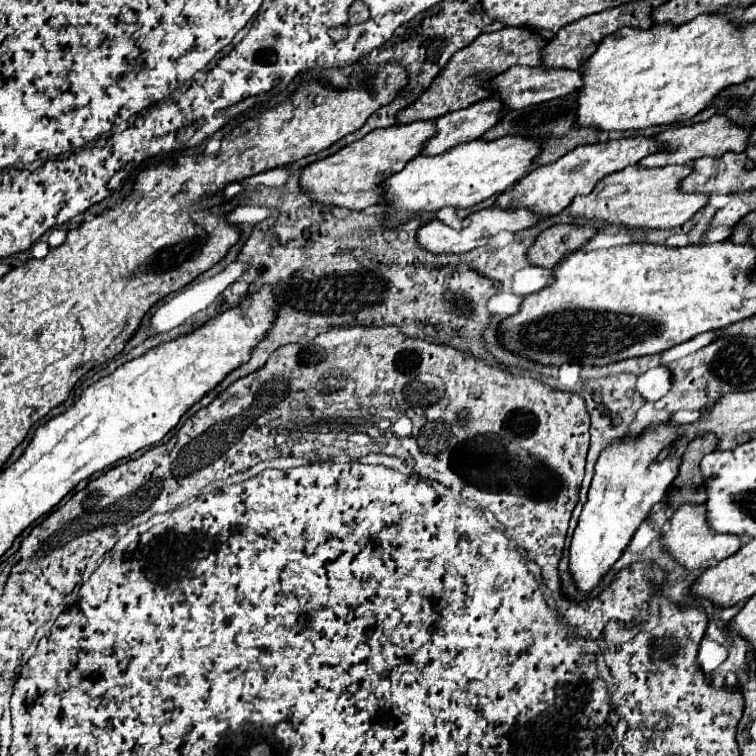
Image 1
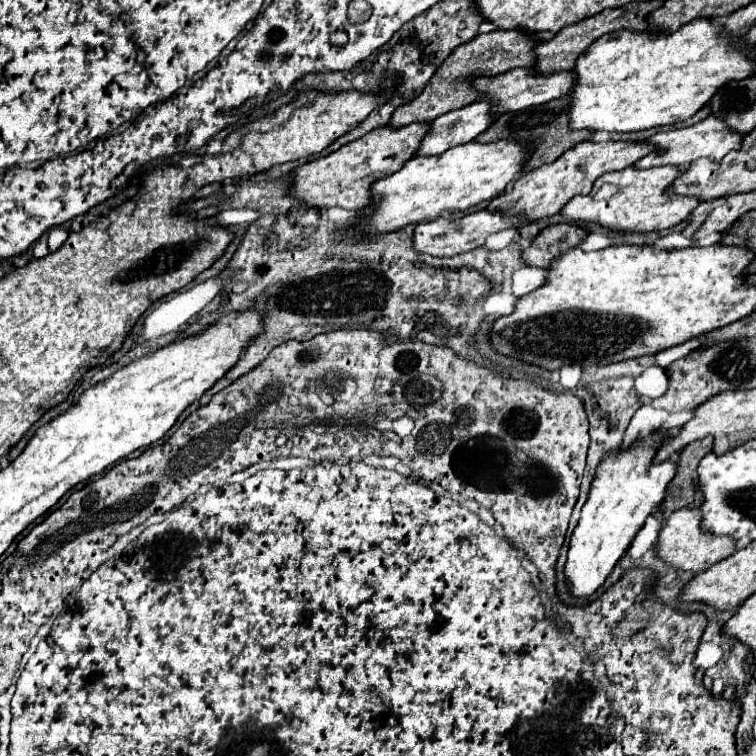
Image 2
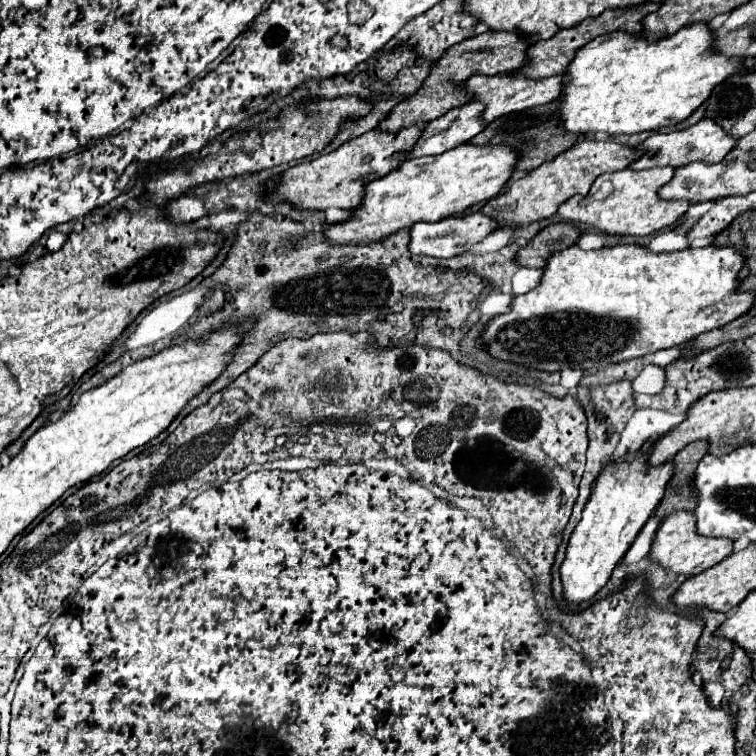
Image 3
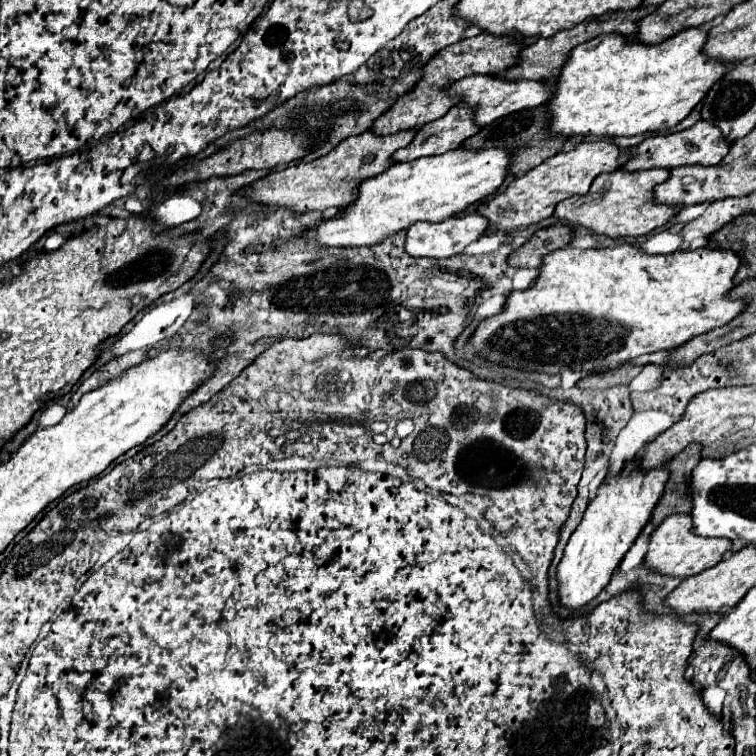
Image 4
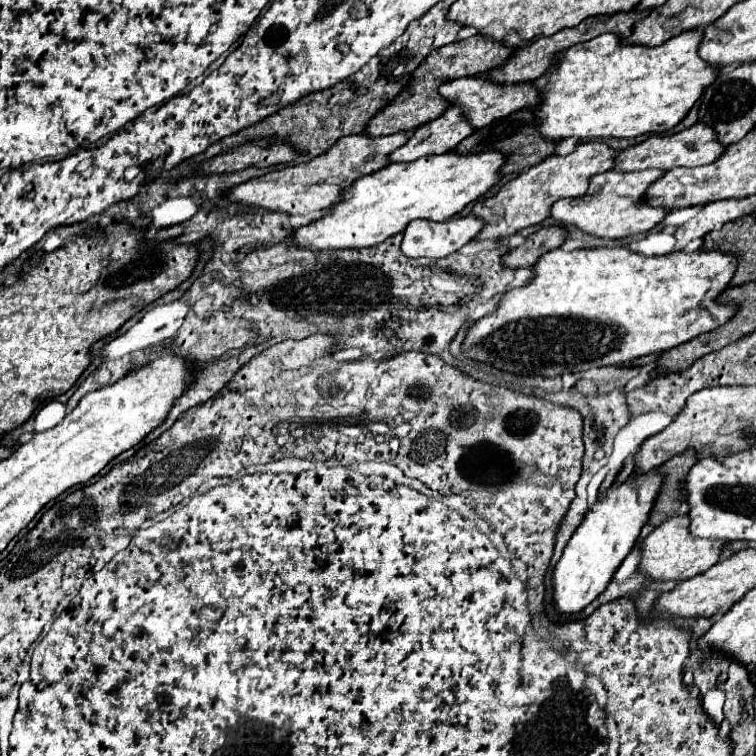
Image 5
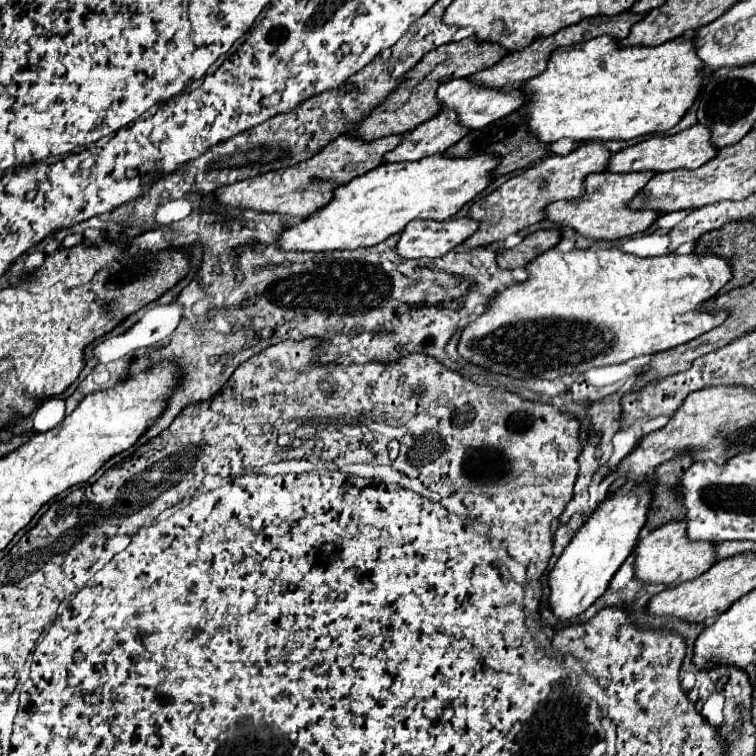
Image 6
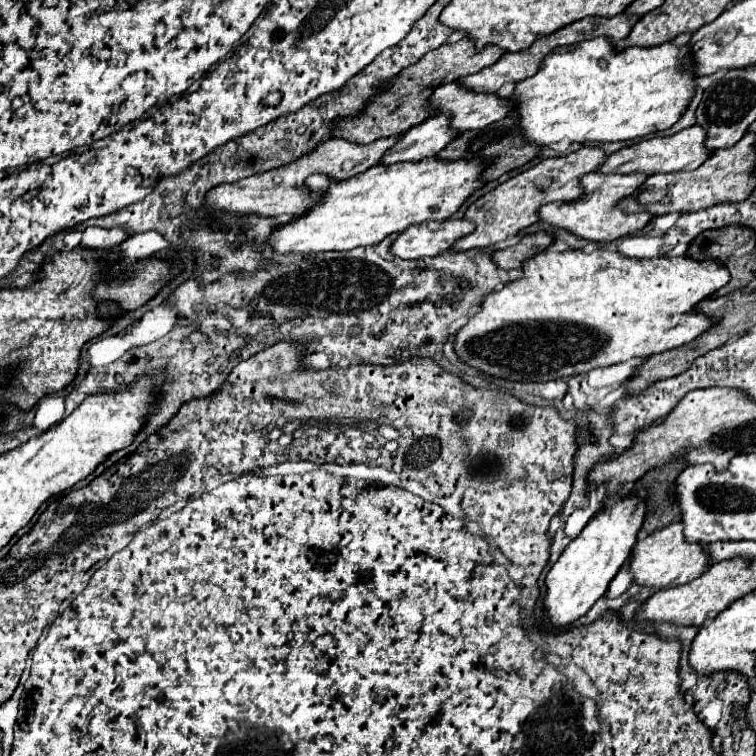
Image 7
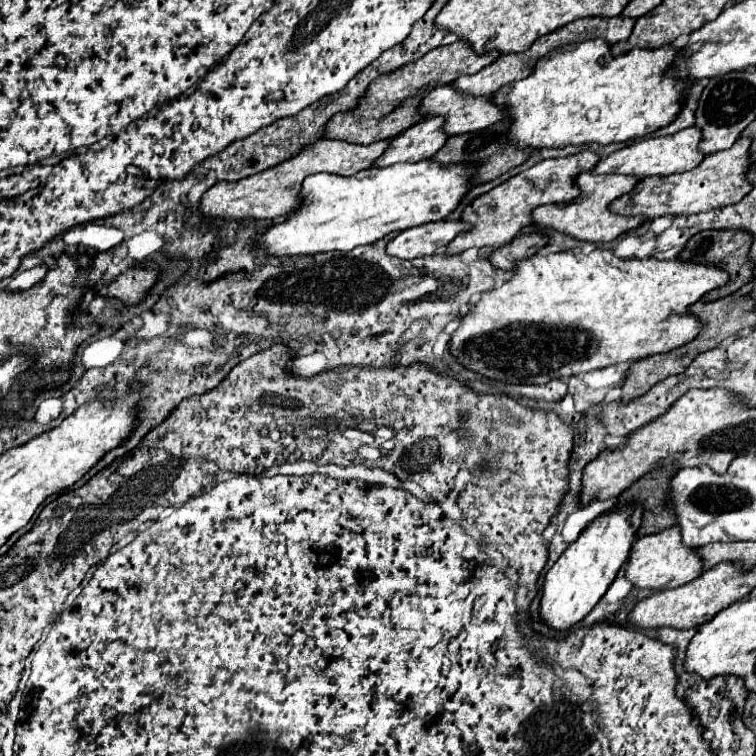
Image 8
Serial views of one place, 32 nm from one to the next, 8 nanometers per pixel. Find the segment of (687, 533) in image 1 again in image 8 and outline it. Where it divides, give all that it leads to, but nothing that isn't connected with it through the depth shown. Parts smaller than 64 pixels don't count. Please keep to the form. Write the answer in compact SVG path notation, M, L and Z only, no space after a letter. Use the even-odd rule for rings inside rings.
M676 526L666 528L660 534L638 538L634 542L630 556L628 556L628 562L626 562L628 582L632 582L632 586L638 590L650 590L650 592L678 588L682 584L694 580L700 572L702 572L700 560L694 554L694 548L680 544L680 530Z

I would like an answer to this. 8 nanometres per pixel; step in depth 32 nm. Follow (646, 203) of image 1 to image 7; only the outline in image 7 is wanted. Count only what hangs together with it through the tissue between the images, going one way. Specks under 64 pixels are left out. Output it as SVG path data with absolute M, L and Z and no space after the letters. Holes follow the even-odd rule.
M584 174L580 178L580 186L584 190L584 194L578 200L572 202L552 202L552 204L544 204L538 210L538 220L546 222L554 228L562 228L572 232L578 238L590 240L590 242L610 242L616 240L620 236L626 234L634 234L638 230L642 230L652 216L644 214L626 214L620 212L616 208L616 202L622 200L624 196L630 196L642 182L646 180L646 176L640 174Z

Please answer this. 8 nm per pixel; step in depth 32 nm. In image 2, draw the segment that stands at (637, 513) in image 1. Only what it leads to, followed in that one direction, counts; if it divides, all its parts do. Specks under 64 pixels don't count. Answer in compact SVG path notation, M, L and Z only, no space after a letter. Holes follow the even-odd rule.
M652 434L632 448L622 452L614 450L600 462L590 496L582 508L580 522L572 532L568 546L564 578L572 598L590 598L606 582L616 562L626 554L636 532L662 502L668 480L676 474L676 456L662 464L652 464L652 456L664 438L666 434Z

